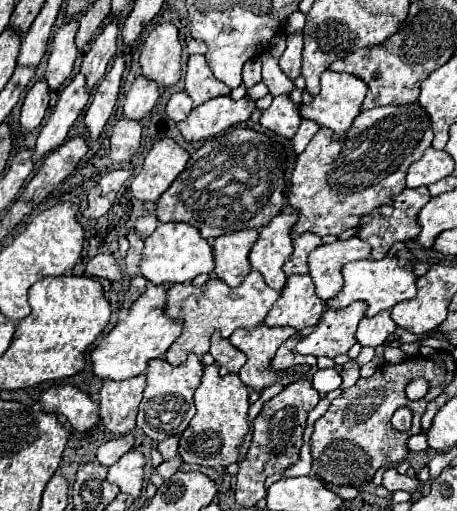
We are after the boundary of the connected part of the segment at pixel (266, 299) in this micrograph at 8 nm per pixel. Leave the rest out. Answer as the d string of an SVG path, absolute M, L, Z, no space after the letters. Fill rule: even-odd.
M252 271L238 287L230 287L214 277L208 279L202 287L192 287L190 283L172 285L168 289L166 311L174 319L184 319L184 329L182 335L168 349L166 359L172 365L180 365L184 363L188 353L196 353L198 357L202 357L210 349L210 337L214 331L220 331L222 337L230 337L236 329L256 329L280 295L280 291L274 291L266 285L264 277L258 271Z

